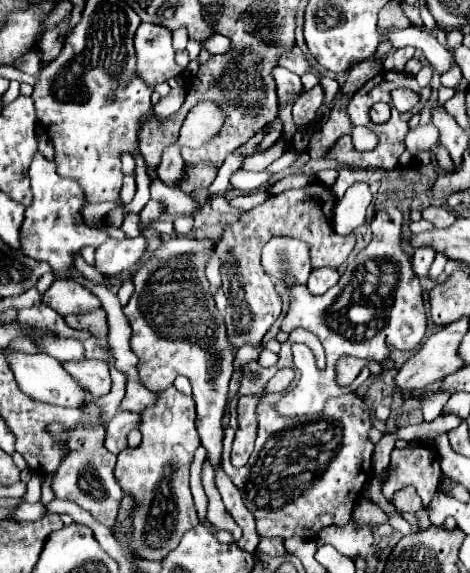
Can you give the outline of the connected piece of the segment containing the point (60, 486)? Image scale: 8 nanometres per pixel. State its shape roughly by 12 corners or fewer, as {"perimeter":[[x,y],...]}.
{"perimeter":[[98,412],[66,436],[56,498],[112,528],[124,496]]}

